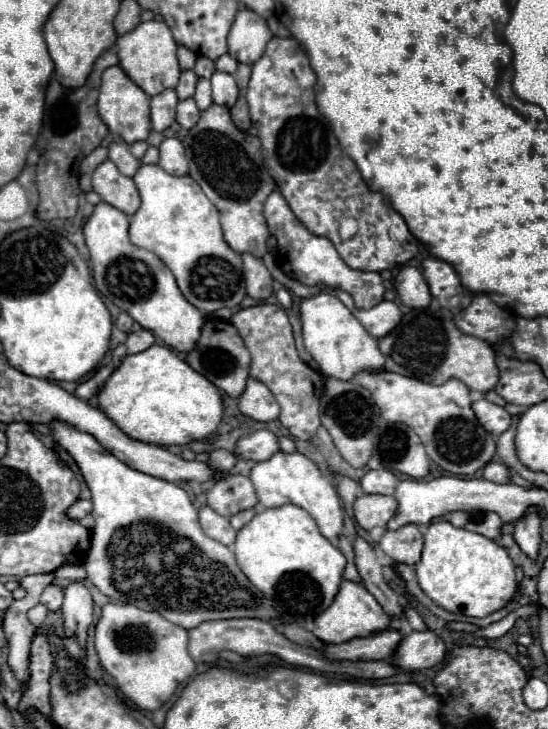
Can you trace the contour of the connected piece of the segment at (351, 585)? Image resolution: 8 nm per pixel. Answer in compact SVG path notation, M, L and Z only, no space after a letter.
M343 581L341 589L331 603L329 609L325 609L317 619L315 619L315 635L323 643L345 643L357 637L369 637L373 633L385 631L391 623L391 617L383 611L383 607L377 603L377 599L361 585L355 581Z

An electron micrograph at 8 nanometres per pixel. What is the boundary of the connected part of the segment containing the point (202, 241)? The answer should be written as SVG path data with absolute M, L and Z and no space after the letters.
M141 165L137 175L133 177L139 195L141 195L141 207L131 217L129 237L131 243L143 249L153 251L175 275L177 285L183 293L183 297L195 305L205 315L221 309L221 307L237 307L245 297L245 281L243 281L243 261L241 255L237 255L223 239L217 207L205 197L197 181L193 181L189 175L175 177L163 171L159 165Z

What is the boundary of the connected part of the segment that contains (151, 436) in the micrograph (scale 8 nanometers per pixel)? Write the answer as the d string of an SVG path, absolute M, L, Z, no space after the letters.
M153 345L141 353L127 355L105 381L97 399L105 415L123 433L161 447L187 445L195 439L209 437L223 415L221 391L193 371L167 345Z

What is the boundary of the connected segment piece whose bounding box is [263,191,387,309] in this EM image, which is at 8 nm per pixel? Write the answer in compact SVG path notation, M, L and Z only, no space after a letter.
M273 191L265 201L265 219L269 233L277 239L277 263L283 269L283 273L303 285L327 285L335 289L347 291L357 309L369 309L375 307L385 299L387 283L381 279L379 273L369 271L355 271L343 263L343 259L337 255L333 243L325 237L317 237L307 231L307 227L293 215L289 205L285 203L283 195L279 191Z

